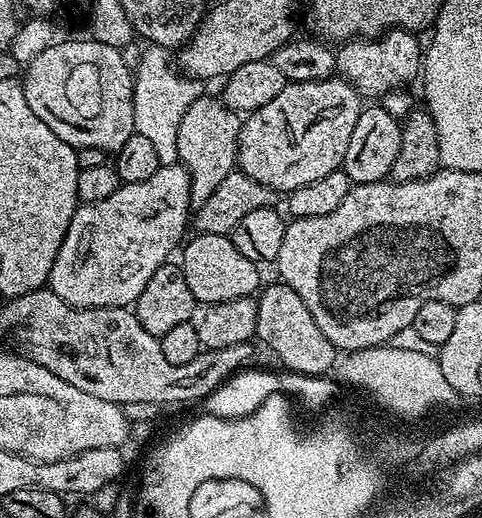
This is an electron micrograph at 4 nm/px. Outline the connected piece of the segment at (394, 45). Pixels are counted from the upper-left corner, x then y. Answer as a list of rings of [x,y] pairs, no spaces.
[[[386,30],[383,34],[374,38],[354,37],[342,43],[343,47],[335,50],[335,74],[350,84],[350,86],[358,92],[364,99],[378,100],[384,94],[393,92],[394,90],[402,90],[410,87],[411,81],[418,79],[421,74],[423,64],[424,47],[419,46],[419,42],[414,33],[409,30]]]

